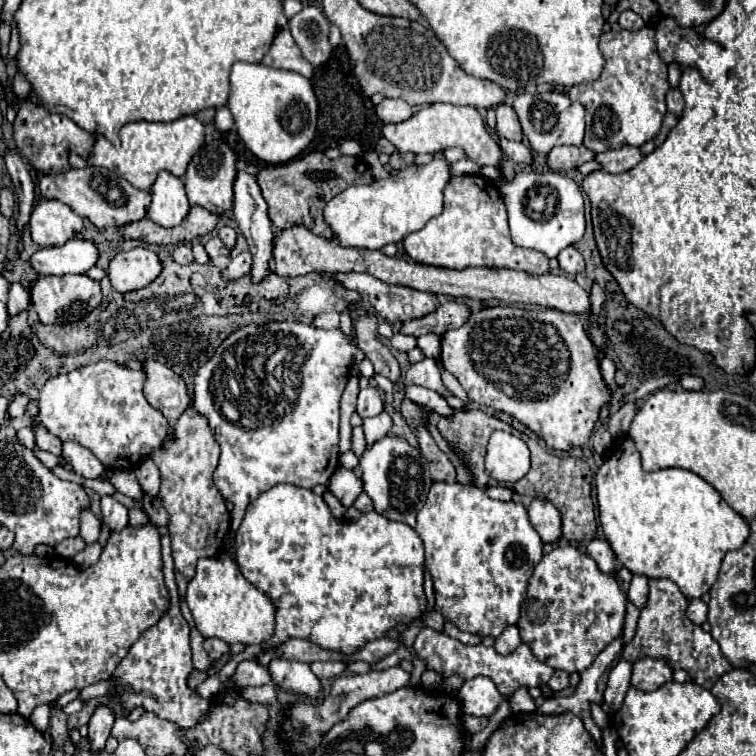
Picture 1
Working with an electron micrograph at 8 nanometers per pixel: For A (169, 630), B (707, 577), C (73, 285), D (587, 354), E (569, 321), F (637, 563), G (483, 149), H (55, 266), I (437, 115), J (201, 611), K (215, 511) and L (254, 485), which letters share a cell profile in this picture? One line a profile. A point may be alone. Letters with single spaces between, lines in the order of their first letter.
A
B F
C
D E
G I
H
J
K
L

